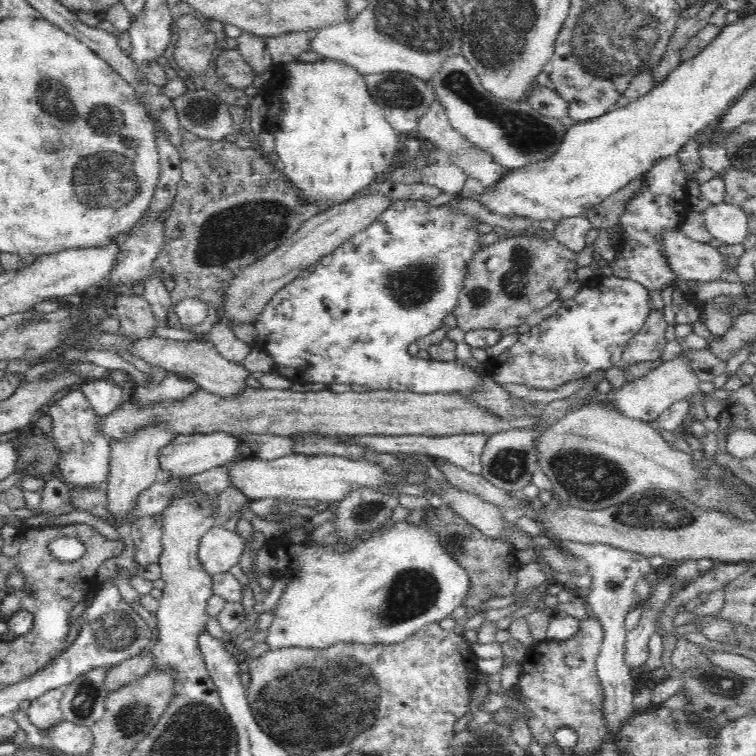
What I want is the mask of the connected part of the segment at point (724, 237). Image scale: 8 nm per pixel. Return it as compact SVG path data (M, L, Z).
M722 201L704 212L707 228L714 237L726 244L750 243L748 213L736 204Z

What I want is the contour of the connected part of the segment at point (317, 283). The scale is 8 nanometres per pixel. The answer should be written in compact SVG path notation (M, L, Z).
M399 197L394 199L389 208L376 220L370 224L366 230L358 232L354 238L347 240L342 246L339 246L333 253L324 256L318 260L316 264L310 265L303 270L290 284L281 288L276 294L267 300L263 306L263 311L256 318L254 325L256 327L259 348L266 352L276 366L284 371L293 383L296 382L324 382L329 384L361 384L371 389L394 389L399 391L412 391L422 394L432 393L451 393L461 392L470 393L482 388L486 382L486 375L478 373L476 369L472 369L465 365L458 365L456 360L444 362L443 360L428 359L424 360L414 357L408 353L410 344L418 342L420 338L436 332L438 328L445 326L446 318L450 314L456 312L456 308L460 306L461 294L465 288L466 276L470 272L470 264L473 263L477 254L480 254L488 244L486 244L486 234L482 228L484 220L468 214L466 210L460 208L452 208L450 204L430 204L427 199L412 199L410 197Z

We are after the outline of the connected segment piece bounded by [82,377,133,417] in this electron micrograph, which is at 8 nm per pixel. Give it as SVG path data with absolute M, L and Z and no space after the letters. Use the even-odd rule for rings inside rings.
M108 377L83 381L82 386L82 391L86 393L94 410L103 417L114 414L120 406L129 402L128 400L133 400L126 396L124 390L124 386L115 385Z

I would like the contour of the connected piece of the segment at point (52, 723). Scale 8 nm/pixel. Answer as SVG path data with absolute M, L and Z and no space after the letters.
M61 687L31 701L31 706L27 712L30 722L34 724L34 728L42 734L44 738L44 747L47 750L54 750L54 743L50 738L50 732L53 732L64 724L64 713L61 710L61 701L64 695L65 688Z

